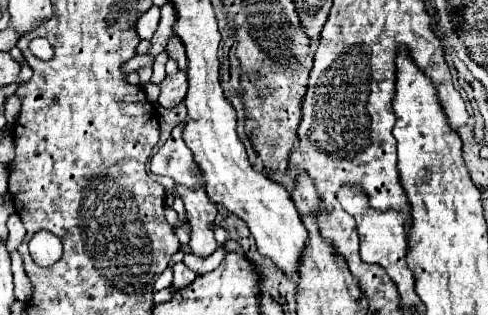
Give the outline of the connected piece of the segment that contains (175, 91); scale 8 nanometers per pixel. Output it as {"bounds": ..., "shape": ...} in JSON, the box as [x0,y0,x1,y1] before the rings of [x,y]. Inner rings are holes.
{"bounds":[159,70,187,108],"shape":[[[177,70],[175,74],[167,74],[161,82],[161,94],[159,94],[159,106],[163,108],[175,108],[183,102],[187,92],[187,76],[183,70]]]}

